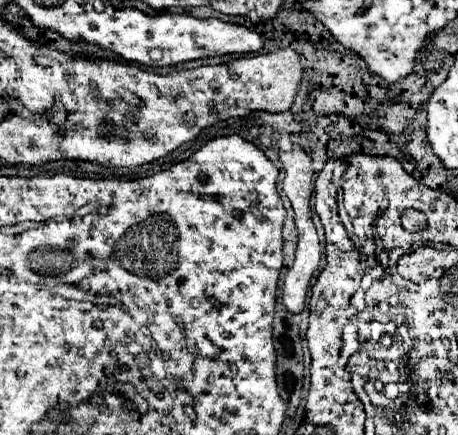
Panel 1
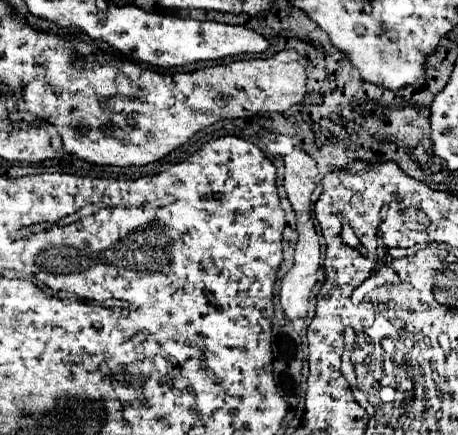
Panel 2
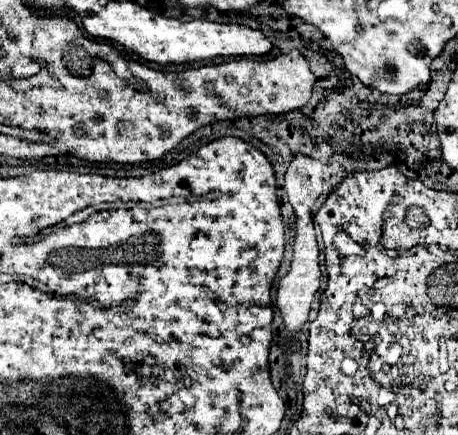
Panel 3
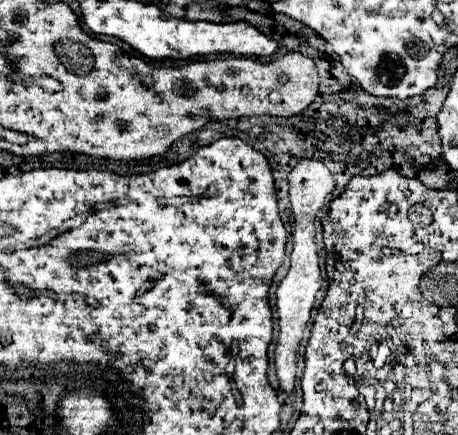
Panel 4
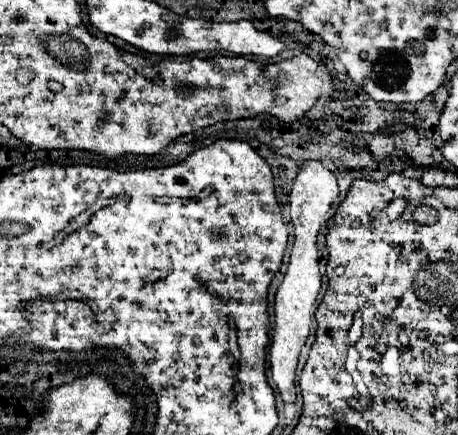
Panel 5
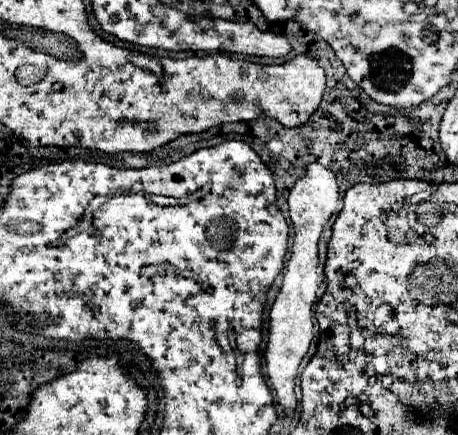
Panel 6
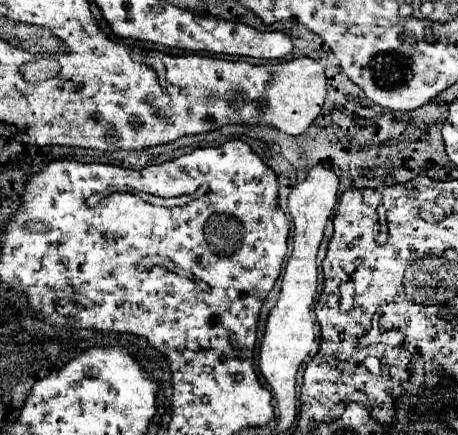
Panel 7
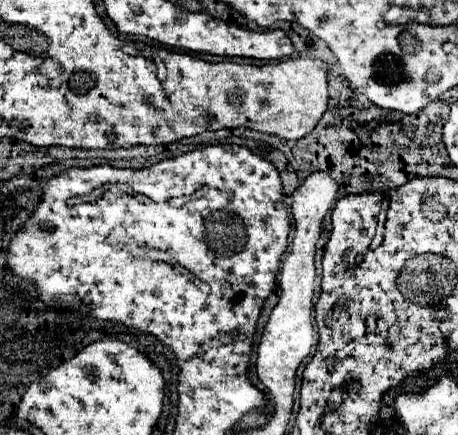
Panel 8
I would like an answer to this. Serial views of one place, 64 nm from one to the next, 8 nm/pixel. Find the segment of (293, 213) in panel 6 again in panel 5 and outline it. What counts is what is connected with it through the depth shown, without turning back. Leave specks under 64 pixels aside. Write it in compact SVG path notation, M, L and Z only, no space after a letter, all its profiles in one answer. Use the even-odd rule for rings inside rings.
M326 168L326 172L298 172L298 176L294 178L294 184L292 184L292 192L290 192L294 244L292 244L288 272L276 292L276 302L274 302L276 326L274 326L272 346L270 346L272 380L276 382L284 402L296 400L296 390L294 390L296 364L298 364L300 350L306 344L310 330L315 326L316 300L322 288L316 236L318 236L318 230L320 230L326 214L336 206L336 202L338 202L338 182L336 182L336 176L328 168Z

